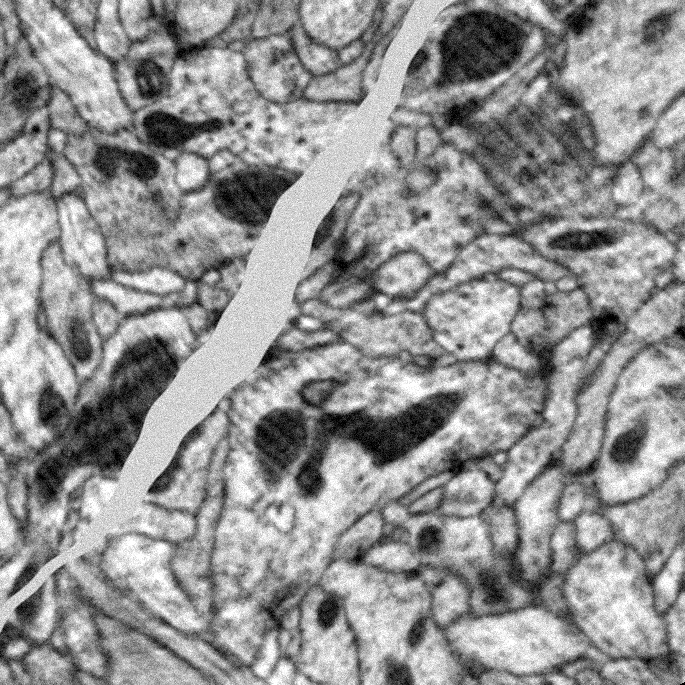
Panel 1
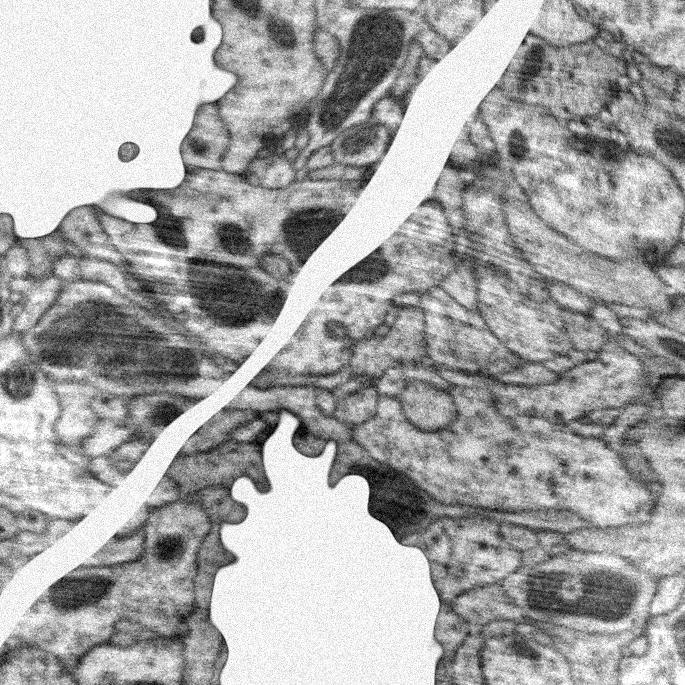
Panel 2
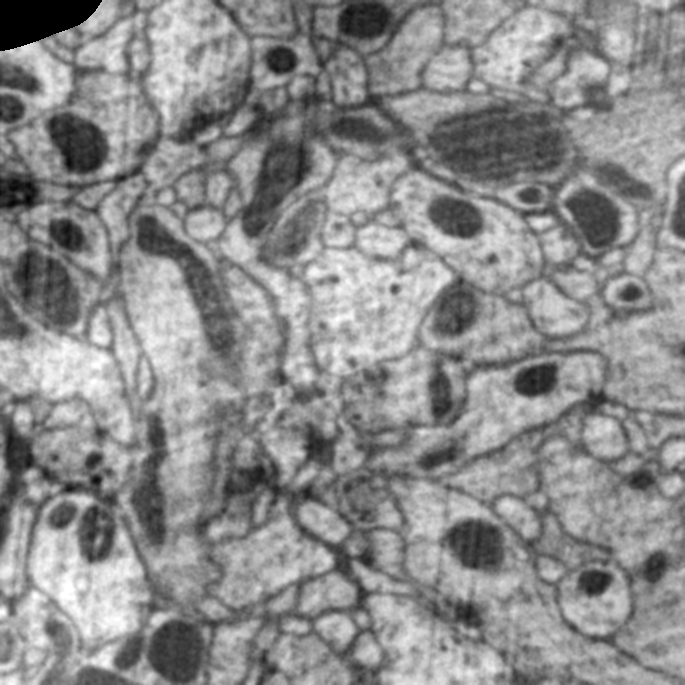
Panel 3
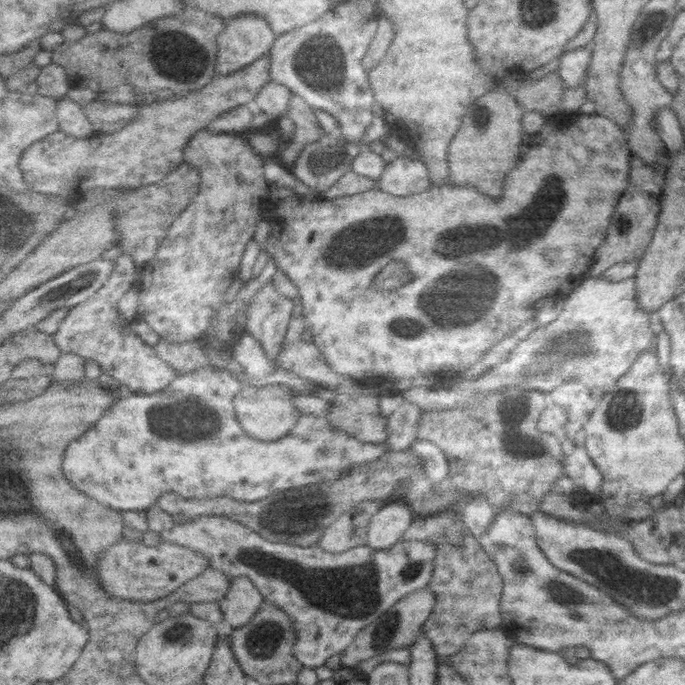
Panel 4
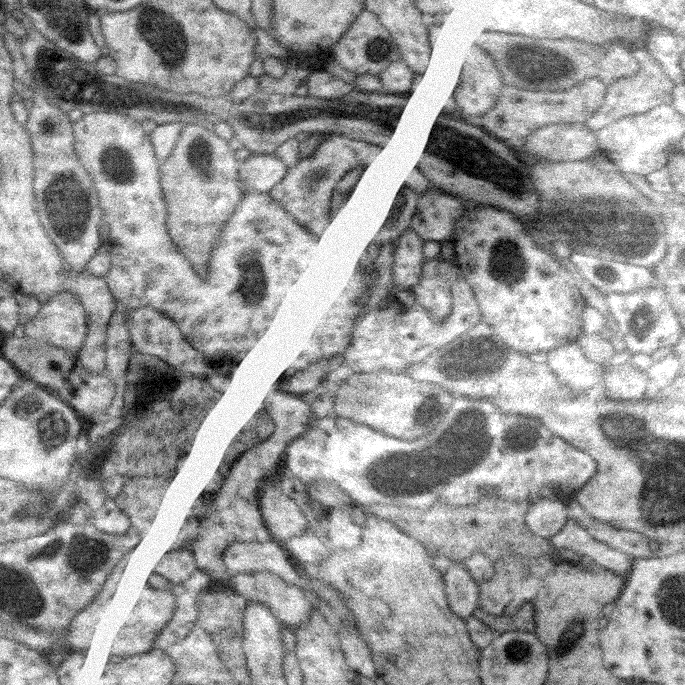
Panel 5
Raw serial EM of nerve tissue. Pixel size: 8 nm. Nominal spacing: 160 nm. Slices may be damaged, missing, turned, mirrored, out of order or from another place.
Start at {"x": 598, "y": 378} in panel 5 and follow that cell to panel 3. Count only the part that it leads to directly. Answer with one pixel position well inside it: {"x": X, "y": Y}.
{"x": 553, "y": 313}

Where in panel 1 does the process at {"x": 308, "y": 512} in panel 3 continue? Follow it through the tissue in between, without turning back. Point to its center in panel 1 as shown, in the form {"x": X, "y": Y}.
{"x": 192, "y": 170}

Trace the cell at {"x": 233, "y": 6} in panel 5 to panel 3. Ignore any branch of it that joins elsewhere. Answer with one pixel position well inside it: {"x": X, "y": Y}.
{"x": 107, "y": 52}

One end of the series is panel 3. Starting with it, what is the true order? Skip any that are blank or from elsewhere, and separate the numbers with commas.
3, 5, 4, 2, 1

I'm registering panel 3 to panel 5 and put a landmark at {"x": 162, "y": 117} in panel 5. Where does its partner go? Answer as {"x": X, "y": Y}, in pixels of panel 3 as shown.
{"x": 99, "y": 195}

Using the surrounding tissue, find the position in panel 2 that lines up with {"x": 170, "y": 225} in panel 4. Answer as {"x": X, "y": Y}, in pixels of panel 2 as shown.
{"x": 542, "y": 265}

